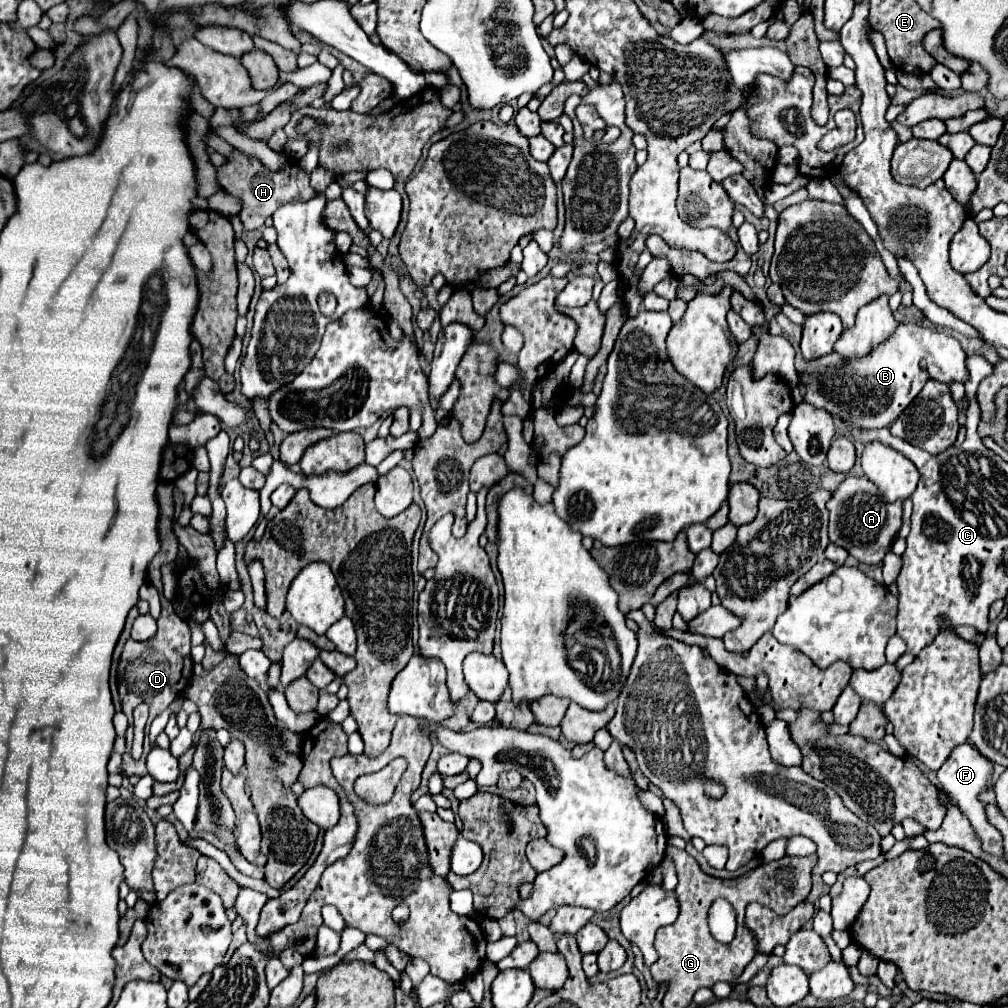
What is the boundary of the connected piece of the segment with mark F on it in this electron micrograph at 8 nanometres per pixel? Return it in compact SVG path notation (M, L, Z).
M963 743L951 751L947 761L937 771L937 779L943 787L943 791L953 799L953 803L959 807L959 811L970 821L978 835L977 837L981 840L983 851L993 856L1002 857L1004 855L1002 835L994 826L989 824L986 817L987 813L985 813L985 803L979 801L979 795L987 787L993 785L993 763L989 759L985 759L971 743Z

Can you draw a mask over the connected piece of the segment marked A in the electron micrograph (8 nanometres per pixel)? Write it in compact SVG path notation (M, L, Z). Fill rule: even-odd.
M847 477L839 489L833 493L833 499L827 503L831 513L829 519L829 539L831 545L825 549L825 557L835 565L843 565L847 555L853 555L861 563L881 563L885 553L891 549L891 543L901 527L901 501L889 503L877 491L877 487L867 477Z

